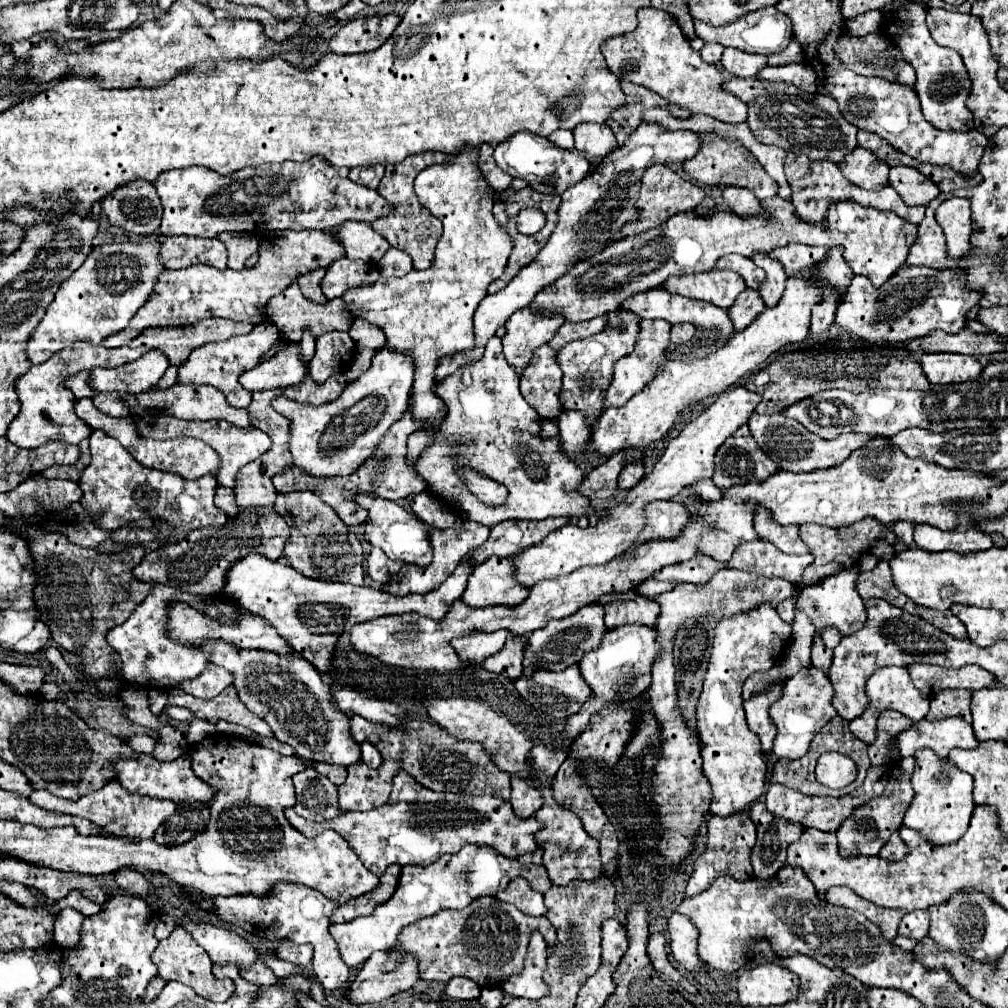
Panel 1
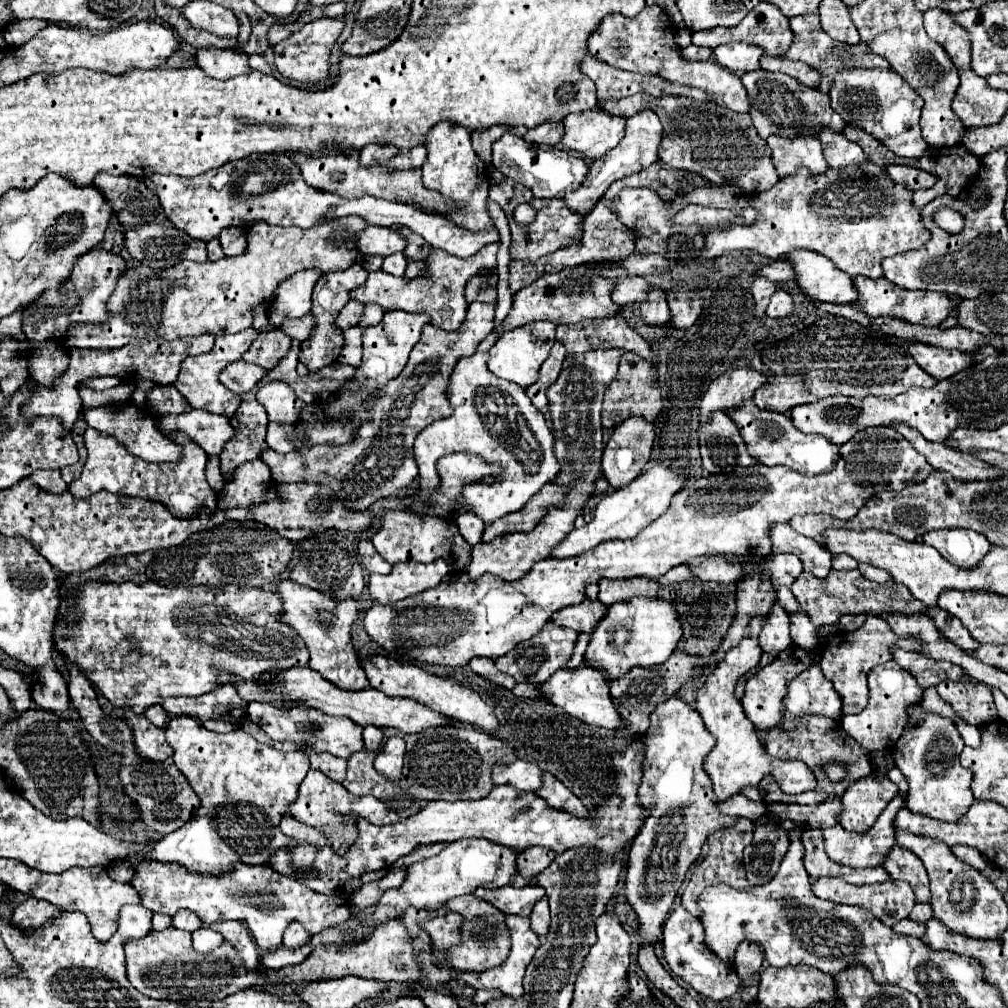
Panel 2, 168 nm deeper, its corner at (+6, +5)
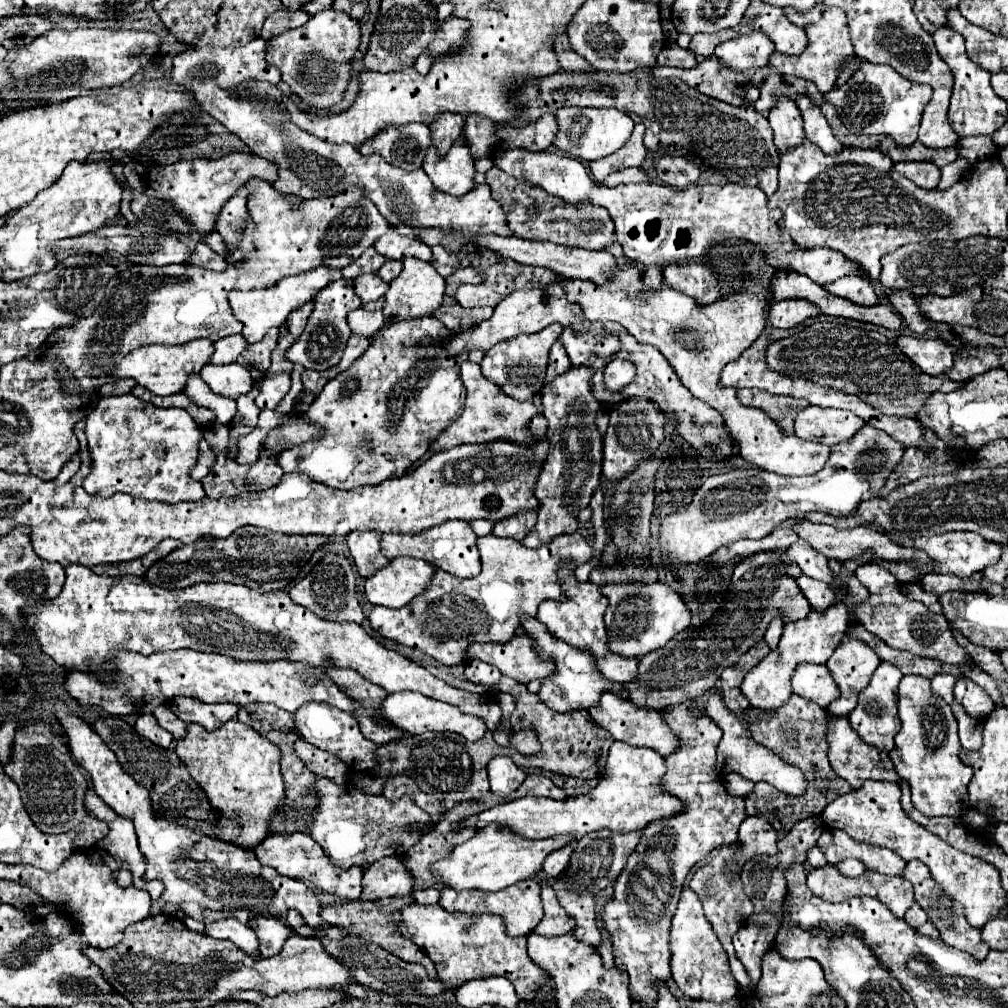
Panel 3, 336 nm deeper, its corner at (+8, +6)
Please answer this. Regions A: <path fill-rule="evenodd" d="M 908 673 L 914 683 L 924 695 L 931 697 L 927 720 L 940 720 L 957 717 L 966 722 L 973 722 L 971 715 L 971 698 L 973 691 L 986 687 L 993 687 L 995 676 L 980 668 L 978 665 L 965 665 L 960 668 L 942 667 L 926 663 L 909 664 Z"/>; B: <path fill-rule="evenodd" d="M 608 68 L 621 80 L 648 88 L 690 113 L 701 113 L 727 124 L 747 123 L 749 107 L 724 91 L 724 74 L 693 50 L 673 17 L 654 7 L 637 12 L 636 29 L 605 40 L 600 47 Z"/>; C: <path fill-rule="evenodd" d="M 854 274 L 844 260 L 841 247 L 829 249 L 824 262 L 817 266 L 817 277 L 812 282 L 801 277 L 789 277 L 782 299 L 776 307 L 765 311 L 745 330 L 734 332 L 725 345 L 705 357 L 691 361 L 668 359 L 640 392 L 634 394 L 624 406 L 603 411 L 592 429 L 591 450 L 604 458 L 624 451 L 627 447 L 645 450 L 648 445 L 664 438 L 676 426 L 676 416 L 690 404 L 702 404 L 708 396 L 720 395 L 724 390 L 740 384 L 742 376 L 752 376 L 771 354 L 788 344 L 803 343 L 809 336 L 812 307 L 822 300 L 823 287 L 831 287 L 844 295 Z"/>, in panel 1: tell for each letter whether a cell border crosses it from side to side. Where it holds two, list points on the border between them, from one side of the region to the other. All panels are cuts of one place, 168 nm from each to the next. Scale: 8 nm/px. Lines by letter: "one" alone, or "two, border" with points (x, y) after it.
A: two, border (972, 691), (964, 687), (946, 687), (930, 696)
B: one
C: one

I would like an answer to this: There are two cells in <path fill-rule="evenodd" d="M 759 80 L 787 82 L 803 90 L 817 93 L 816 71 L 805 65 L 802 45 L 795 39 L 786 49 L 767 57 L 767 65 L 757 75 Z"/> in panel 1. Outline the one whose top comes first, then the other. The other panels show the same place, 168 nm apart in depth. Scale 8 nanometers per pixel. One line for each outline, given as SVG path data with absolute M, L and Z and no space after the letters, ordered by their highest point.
M795 39L788 43L786 49L776 54L771 54L767 57L767 65L770 66L785 66L785 64L803 63L805 64L805 54L802 45Z
M803 63L777 67L766 65L757 77L759 80L764 79L771 82L787 82L808 92L817 93L816 71Z

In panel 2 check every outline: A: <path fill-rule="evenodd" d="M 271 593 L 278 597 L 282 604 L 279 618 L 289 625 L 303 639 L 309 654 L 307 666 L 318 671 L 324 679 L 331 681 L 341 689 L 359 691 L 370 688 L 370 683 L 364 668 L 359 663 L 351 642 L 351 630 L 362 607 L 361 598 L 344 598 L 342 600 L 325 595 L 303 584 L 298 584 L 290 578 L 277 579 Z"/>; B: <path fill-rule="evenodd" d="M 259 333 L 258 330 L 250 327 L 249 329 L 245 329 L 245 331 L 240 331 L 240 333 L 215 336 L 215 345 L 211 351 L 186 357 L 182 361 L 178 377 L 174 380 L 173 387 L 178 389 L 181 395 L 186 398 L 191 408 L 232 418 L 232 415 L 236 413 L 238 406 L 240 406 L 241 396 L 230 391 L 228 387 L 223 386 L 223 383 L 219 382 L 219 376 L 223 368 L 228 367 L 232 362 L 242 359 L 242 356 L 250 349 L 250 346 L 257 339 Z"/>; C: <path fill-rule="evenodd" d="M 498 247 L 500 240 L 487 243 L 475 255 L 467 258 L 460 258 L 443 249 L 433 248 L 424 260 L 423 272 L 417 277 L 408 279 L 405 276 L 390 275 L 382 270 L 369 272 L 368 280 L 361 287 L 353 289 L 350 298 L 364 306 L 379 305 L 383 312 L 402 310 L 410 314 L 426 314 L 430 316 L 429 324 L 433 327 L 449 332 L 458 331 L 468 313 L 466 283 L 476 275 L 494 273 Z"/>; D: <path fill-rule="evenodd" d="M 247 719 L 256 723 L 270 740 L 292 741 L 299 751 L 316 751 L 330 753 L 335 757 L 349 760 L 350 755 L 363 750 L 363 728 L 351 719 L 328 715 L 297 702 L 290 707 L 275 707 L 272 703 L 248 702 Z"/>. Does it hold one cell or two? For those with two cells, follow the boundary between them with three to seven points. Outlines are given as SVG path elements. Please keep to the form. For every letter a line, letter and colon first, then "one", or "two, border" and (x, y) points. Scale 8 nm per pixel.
A: one
B: one
C: one
D: one

